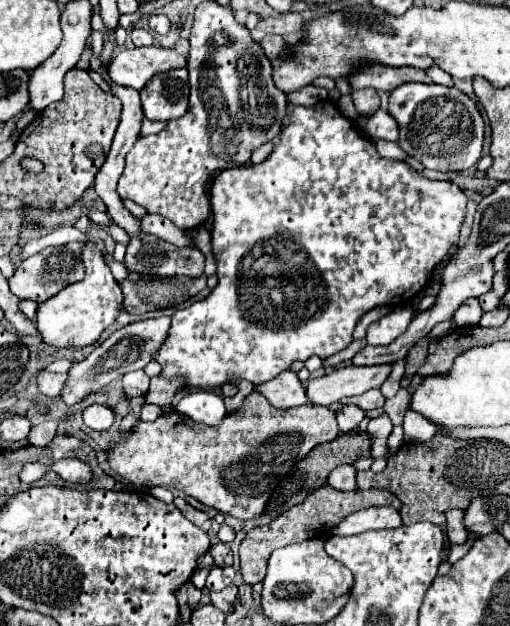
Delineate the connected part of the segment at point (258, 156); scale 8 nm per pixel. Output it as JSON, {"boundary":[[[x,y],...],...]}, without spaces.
{"boundary":[[[266,141],[266,145],[260,145],[254,153],[252,153],[252,157],[250,157],[250,163],[262,163],[264,159],[266,159],[266,155],[270,153],[274,149],[274,143],[272,141]]]}

